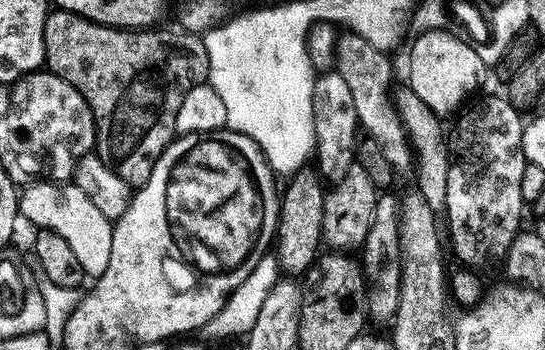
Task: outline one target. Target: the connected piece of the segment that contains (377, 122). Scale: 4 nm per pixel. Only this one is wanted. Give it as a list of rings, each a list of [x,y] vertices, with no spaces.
[[[351,31],[343,33],[345,34],[341,38],[339,36],[334,43],[334,67],[351,88],[353,106],[356,109],[359,126],[367,136],[376,139],[385,158],[410,157],[412,148],[404,126],[391,96],[388,93],[384,94],[392,75],[392,67],[388,59],[390,57],[372,46],[360,35]]]

